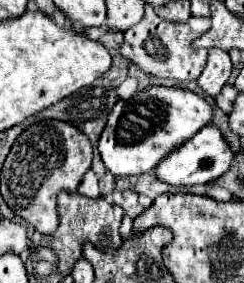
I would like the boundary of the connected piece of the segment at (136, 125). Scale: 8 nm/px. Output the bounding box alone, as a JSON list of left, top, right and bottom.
[99,85,213,175]

